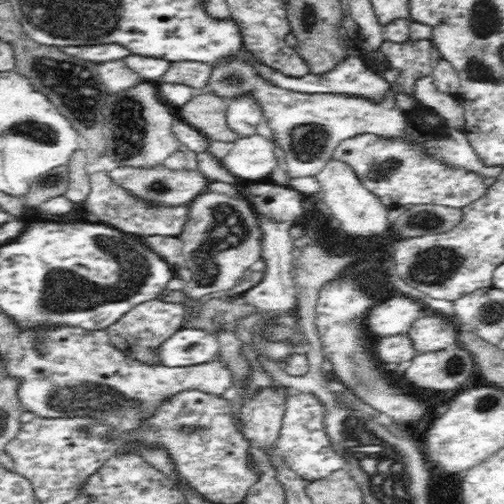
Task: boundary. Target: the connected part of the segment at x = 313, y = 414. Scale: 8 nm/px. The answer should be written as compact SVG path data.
M308 394L286 398L285 414L276 452L281 456L285 467L305 483L327 477L335 470L346 468L347 464L344 458L334 452L330 439L325 436L321 403L316 400L316 397Z

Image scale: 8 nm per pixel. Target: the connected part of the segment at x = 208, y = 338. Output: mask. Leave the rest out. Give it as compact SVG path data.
M186 326L160 347L161 364L176 368L214 361L220 357L221 347L214 332Z

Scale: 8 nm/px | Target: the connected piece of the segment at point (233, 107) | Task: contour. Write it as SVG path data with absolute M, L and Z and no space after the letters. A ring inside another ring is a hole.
M250 97L228 99L226 112L226 125L228 129L242 138L248 138L259 134L259 124L265 118L258 103Z

